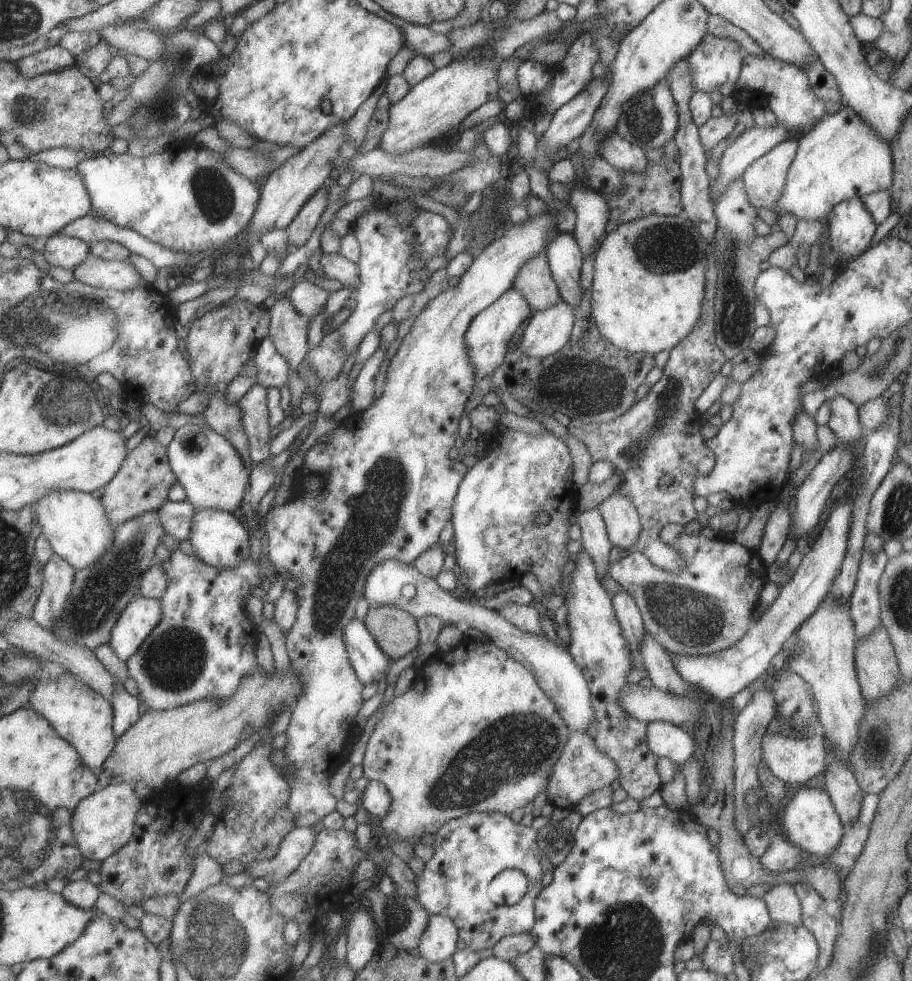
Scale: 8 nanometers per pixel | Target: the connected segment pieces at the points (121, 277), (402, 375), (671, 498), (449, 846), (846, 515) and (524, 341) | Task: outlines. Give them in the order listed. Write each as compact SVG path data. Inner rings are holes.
M93 254L72 273L76 281L97 288L135 290L139 284L148 284L130 260L107 261Z
M545 204L543 211L537 214L535 217L530 217L519 224L512 224L509 221L506 222L506 226L503 227L501 233L492 237L488 245L482 248L477 257L474 258L472 263L468 266L465 273L459 278L457 286L449 287L445 292L441 292L438 296L435 296L433 300L430 300L428 304L421 310L421 313L415 317L409 332L405 334L402 342L392 358L389 358L389 365L387 366L385 385L383 393L372 405L366 410L359 413L352 413L342 420L339 425L331 431L331 434L327 438L317 439L315 444L305 452L303 456L303 462L301 466L296 469L295 485L292 486L291 495L287 501L281 506L271 506L268 515L266 516L266 533L268 534L268 555L270 559L271 567L275 572L288 572L291 574L292 580L299 584L299 588L295 594L299 602L299 608L297 608L295 620L293 626L285 632L285 649L287 649L287 656L289 657L289 663L293 666L293 670L299 674L299 680L301 680L301 694L296 698L297 704L291 711L291 717L289 718L289 724L287 724L287 730L285 735L287 743L281 751L283 752L284 759L286 760L286 768L281 767L280 773L287 778L287 786L290 786L289 798L287 798L286 807L291 811L291 816L294 818L294 826L297 828L312 827L317 822L331 813L335 809L335 804L338 797L332 795L331 781L333 774L336 773L343 763L348 760L348 756L351 753L351 747L356 740L356 725L355 714L357 710L361 708L363 699L361 698L361 691L363 684L359 682L359 678L356 678L355 670L352 670L351 664L347 658L345 646L343 644L343 626L347 626L347 622L355 616L355 605L357 599L364 597L364 585L367 574L371 572L375 564L383 562L385 558L393 558L393 560L399 560L403 564L411 564L419 554L423 553L423 550L429 550L429 546L437 544L439 534L444 528L445 524L451 520L451 506L453 506L453 500L459 486L459 482L465 475L466 468L462 463L451 460L449 458L449 451L453 447L454 440L458 437L459 418L464 408L465 402L475 382L475 374L473 374L473 366L467 358L467 352L465 352L464 336L471 320L475 318L483 308L489 306L491 302L495 302L505 290L513 284L513 278L517 274L517 270L521 268L521 264L525 264L529 258L537 256L539 252L543 252L545 247L545 236L549 230L557 231L555 220L555 213L551 212L547 204Z
M711 252L707 254L707 270L705 270L704 298L698 321L687 334L669 352L669 358L662 369L661 377L653 386L649 387L647 394L641 400L634 402L623 414L611 422L583 423L578 419L571 419L566 426L568 434L583 442L592 461L607 460L615 472L620 476L620 483L614 492L627 497L636 508L640 522L637 550L644 554L655 566L660 569L678 573L682 569L680 556L670 546L662 542L659 531L669 523L684 525L695 519L696 511L693 509L694 488L693 481L698 475L711 472L714 465L712 452L704 445L699 433L701 423L699 412L693 402L705 390L705 387L715 376L719 375L719 368L723 366L725 357L715 344L714 335L714 297L715 297L715 260Z
M471 812L463 817L449 820L431 834L433 854L423 864L423 871L415 876L416 900L425 908L427 915L440 915L449 918L456 927L458 939L473 951L491 949L503 936L529 933L534 924L534 903L536 895L542 890L543 872L536 843L536 831L523 824L512 822L510 816L501 813ZM505 869L519 870L527 880L523 898L514 906L494 904L487 895L489 882Z
M858 476L851 482L851 497L847 499L846 504L837 506L830 513L810 551L802 557L788 582L779 589L778 597L733 646L710 655L669 655L676 673L690 688L697 688L716 701L732 698L770 666L769 660L781 650L785 639L796 632L800 622L803 622L829 594L846 549L852 498L858 485Z
M563 300L543 311L532 312L519 342L519 350L529 358L546 358L570 338L574 317Z

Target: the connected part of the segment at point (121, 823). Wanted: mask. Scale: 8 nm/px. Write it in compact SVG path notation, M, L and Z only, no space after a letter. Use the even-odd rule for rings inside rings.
M128 783L111 784L100 792L85 798L75 810L74 830L77 846L85 859L99 861L101 864L131 842L137 828L139 810L144 800L135 792L134 785Z

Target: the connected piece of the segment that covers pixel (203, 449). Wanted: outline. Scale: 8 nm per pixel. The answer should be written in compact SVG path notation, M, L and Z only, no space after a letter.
M185 424L176 430L168 454L178 482L183 484L196 509L217 508L232 513L241 506L250 489L251 472L237 448L223 434L207 426Z

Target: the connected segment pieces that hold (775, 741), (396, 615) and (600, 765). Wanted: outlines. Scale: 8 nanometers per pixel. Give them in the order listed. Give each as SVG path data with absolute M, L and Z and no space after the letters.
M775 733L763 735L760 740L760 760L765 762L767 768L775 778L785 784L803 784L812 776L824 771L827 764L825 747L821 738L822 733L814 734L807 738L795 738L789 735Z
M371 606L363 623L388 659L403 658L418 646L416 619L397 606Z
M570 730L569 738L565 742L565 748L557 760L557 764L549 774L549 786L547 786L547 800L554 807L574 810L583 798L589 797L589 794L596 789L609 786L611 782L617 780L617 768L612 765L605 754L601 754L586 732L579 730Z

